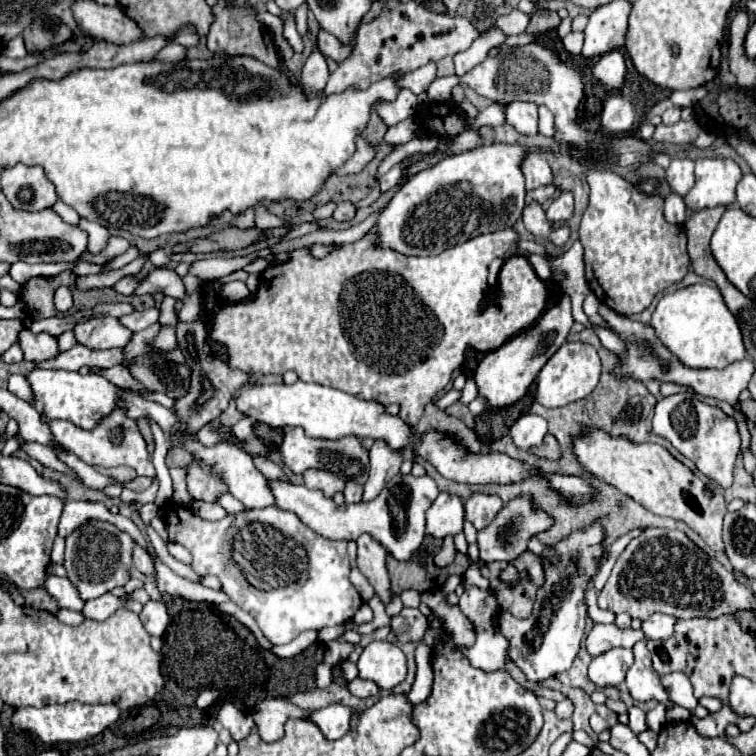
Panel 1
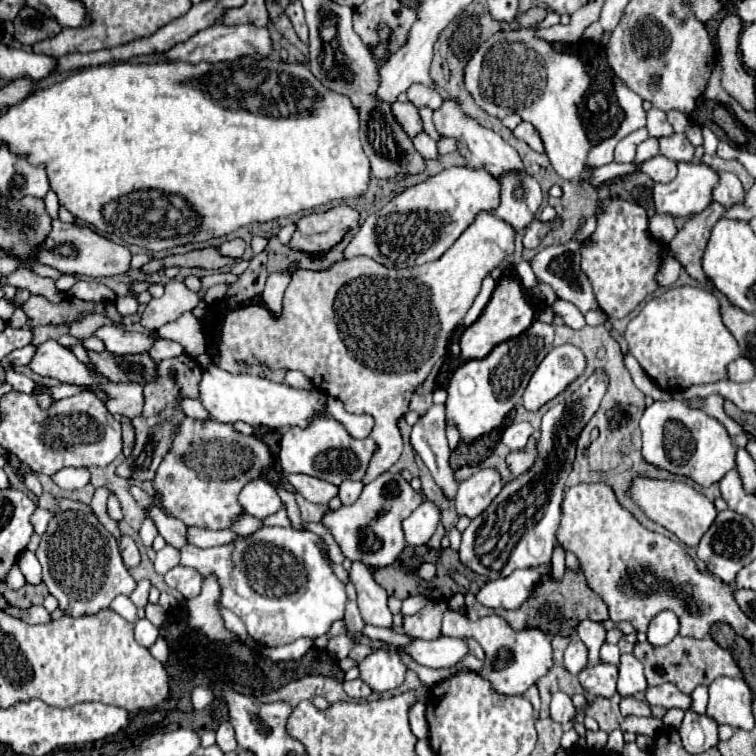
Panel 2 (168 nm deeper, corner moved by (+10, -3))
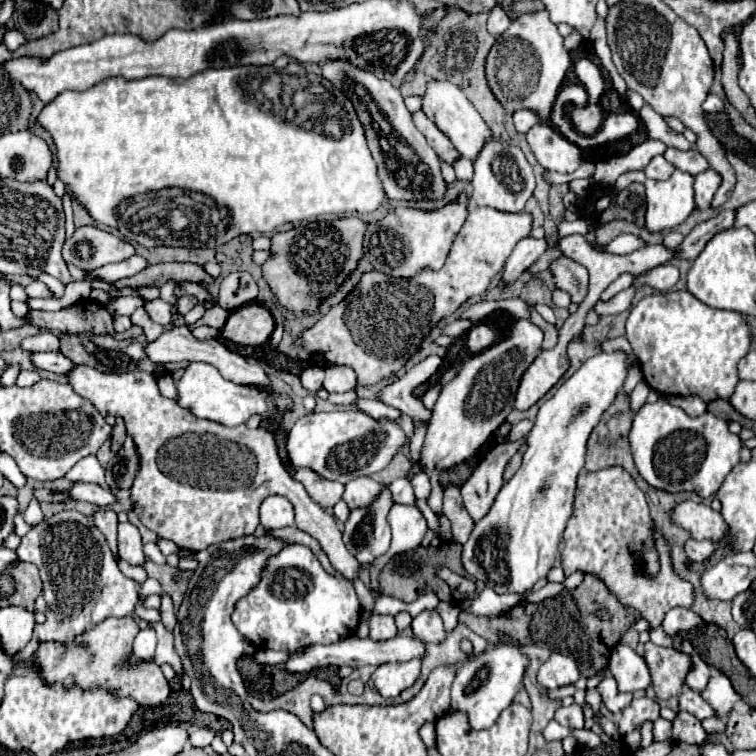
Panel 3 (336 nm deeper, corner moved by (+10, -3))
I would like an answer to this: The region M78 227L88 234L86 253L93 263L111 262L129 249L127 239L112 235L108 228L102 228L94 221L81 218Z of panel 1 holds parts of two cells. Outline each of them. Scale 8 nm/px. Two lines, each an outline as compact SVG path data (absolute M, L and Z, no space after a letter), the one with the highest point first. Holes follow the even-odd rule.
M81 218L78 227L88 234L87 255L97 255L100 251L103 251L105 246L108 246L109 238L112 236L108 228L102 228L94 221L83 218Z
M112 235L109 238L108 246L105 246L103 251L100 251L97 255L91 255L90 261L93 263L105 263L111 262L115 257L125 253L129 249L129 241L124 237Z

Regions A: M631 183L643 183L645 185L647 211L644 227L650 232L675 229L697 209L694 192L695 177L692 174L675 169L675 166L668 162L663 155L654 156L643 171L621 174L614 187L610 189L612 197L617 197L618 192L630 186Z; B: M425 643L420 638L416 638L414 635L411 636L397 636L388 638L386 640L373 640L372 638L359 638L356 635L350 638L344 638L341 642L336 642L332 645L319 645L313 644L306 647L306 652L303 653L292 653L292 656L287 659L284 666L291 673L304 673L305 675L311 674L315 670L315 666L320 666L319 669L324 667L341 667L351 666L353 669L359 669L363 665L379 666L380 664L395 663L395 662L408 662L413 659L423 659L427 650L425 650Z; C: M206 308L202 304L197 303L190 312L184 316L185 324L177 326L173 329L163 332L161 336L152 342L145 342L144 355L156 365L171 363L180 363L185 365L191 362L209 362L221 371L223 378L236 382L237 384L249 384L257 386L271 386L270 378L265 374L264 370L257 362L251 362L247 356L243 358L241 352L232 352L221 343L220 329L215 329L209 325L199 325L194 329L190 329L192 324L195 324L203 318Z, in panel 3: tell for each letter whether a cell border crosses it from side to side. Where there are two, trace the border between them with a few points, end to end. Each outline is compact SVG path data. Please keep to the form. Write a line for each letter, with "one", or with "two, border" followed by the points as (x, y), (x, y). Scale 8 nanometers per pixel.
A: two, border (676, 169), (666, 179), (662, 180), (649, 178), (643, 171)
B: one
C: two, border (192, 329), (191, 332), (199, 339), (218, 339)

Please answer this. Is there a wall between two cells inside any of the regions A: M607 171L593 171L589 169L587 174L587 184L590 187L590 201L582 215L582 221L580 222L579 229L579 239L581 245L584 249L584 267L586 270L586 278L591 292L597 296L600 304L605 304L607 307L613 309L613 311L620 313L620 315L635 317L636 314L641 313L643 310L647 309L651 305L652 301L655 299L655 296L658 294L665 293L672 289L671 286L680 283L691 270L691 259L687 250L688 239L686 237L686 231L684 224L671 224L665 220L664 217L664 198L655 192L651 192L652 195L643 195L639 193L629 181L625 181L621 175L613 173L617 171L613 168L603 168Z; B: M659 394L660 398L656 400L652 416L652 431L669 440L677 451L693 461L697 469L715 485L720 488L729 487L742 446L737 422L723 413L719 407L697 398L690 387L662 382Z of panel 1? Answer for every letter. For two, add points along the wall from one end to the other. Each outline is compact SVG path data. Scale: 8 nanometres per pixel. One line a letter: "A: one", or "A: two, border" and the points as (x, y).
A: one
B: two, border (693, 394), (687, 391), (679, 391), (660, 398)

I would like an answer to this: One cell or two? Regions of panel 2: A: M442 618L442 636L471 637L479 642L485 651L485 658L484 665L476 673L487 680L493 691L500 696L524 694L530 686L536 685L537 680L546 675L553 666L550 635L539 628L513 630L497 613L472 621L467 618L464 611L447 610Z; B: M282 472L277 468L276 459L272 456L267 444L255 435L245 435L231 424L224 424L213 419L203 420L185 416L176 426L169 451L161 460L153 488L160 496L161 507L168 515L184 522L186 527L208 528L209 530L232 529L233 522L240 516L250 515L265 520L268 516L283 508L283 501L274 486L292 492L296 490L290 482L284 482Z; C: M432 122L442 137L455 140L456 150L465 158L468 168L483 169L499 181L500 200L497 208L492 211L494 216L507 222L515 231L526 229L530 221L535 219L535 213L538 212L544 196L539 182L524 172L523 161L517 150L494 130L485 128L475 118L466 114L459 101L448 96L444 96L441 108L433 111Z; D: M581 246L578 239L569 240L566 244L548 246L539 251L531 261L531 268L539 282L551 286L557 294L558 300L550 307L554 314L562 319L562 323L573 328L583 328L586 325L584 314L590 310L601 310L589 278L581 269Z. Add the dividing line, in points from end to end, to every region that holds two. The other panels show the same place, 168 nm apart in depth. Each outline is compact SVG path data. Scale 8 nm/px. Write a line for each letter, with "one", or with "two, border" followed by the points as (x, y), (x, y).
A: one
B: two, border (274, 485), (263, 478), (258, 478), (248, 482), (240, 490), (237, 500), (246, 514)
C: two, border (523, 171), (512, 170), (496, 177)
D: two, border (558, 299), (570, 301), (583, 314)

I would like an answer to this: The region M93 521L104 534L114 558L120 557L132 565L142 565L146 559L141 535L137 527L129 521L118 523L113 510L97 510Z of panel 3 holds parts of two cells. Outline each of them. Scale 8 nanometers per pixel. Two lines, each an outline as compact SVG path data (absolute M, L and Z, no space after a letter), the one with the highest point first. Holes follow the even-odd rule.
M97 510L93 514L93 521L104 534L109 543L114 558L118 557L118 518L113 510Z
M129 521L118 523L118 557L132 565L142 565L146 559L144 542L137 527Z

